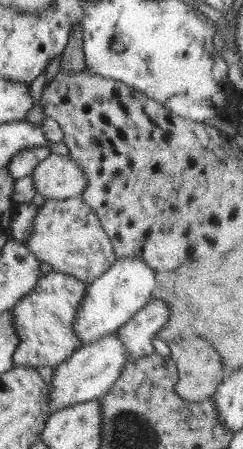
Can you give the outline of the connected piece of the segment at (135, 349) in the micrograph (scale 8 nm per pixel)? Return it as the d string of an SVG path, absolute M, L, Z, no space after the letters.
M152 298L139 309L130 321L117 331L118 339L126 347L128 361L150 355L154 352L152 339L165 326L170 317L170 307L164 299Z

